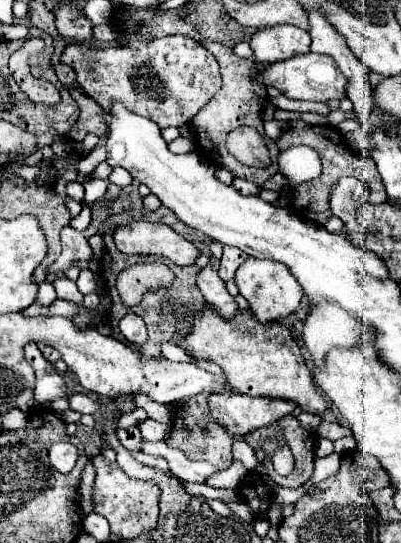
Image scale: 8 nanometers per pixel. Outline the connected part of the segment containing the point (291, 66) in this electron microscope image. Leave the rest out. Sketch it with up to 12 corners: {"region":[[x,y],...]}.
{"region":[[308,53],[258,71],[288,99],[346,97],[328,55]]}

